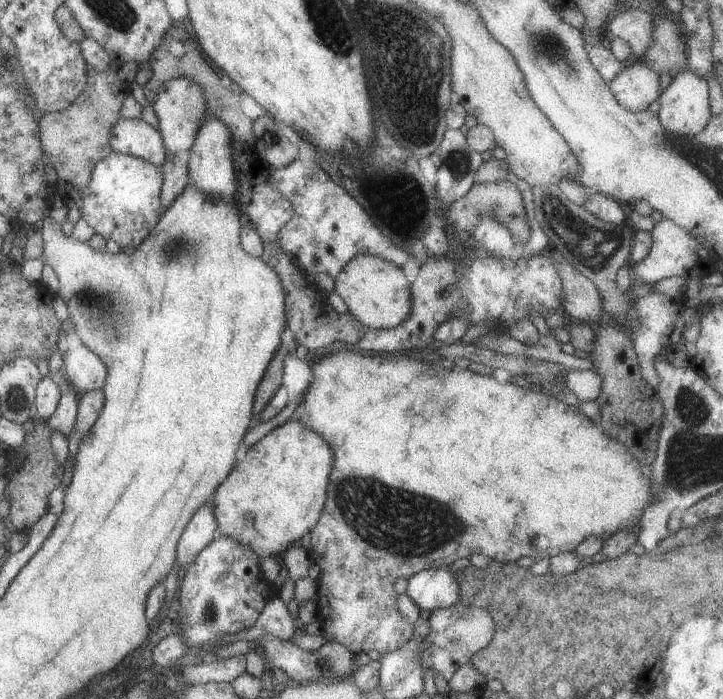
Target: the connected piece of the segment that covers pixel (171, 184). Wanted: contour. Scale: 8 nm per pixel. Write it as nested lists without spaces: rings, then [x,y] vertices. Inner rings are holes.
[[[166,151],[165,160],[159,168],[162,178],[160,200],[163,213],[175,200],[175,196],[181,194],[181,190],[189,183],[185,154]]]

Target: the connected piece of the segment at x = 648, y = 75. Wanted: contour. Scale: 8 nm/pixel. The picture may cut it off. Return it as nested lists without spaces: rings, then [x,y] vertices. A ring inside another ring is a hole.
[[[632,59],[625,70],[608,83],[613,98],[625,110],[642,111],[660,95],[659,76],[642,60]]]

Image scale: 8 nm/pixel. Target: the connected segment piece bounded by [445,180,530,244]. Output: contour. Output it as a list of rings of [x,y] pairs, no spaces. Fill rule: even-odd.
[[[509,180],[473,183],[473,186],[462,197],[451,202],[445,210],[447,226],[451,226],[455,232],[463,236],[467,232],[471,232],[475,228],[475,224],[485,216],[491,216],[495,222],[503,224],[517,244],[523,244],[529,240],[530,229],[527,225],[525,211],[523,211],[521,194]]]

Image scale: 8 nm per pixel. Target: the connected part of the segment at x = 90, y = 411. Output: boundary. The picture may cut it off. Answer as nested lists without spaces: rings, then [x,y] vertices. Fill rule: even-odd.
[[[89,391],[78,394],[77,399],[78,411],[75,426],[68,438],[68,448],[71,453],[75,453],[81,438],[89,432],[92,424],[99,418],[104,403],[104,394],[102,391]]]

